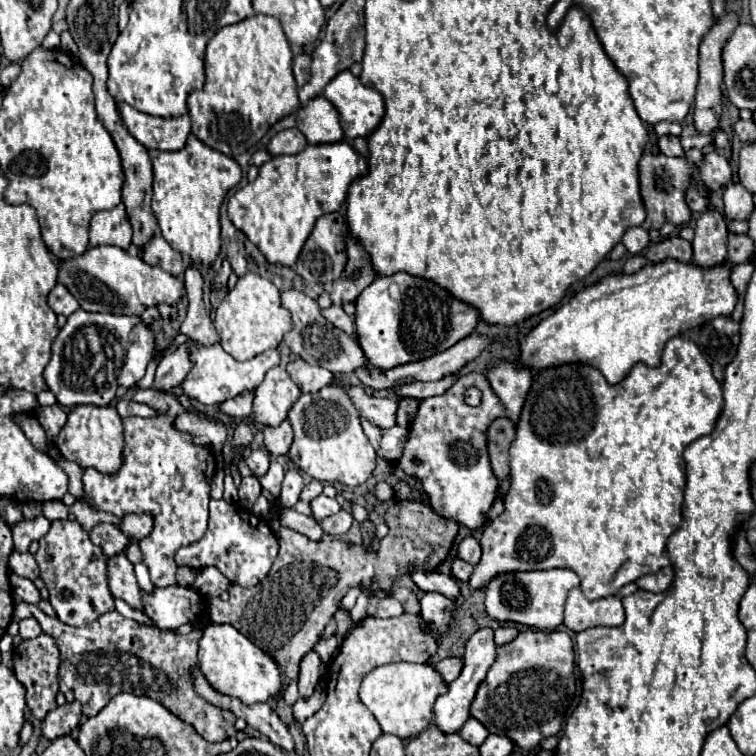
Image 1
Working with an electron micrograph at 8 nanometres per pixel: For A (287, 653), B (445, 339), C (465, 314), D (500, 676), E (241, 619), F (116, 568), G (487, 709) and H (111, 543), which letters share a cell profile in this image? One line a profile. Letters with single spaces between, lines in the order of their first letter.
A E
B C
D G
F
H

